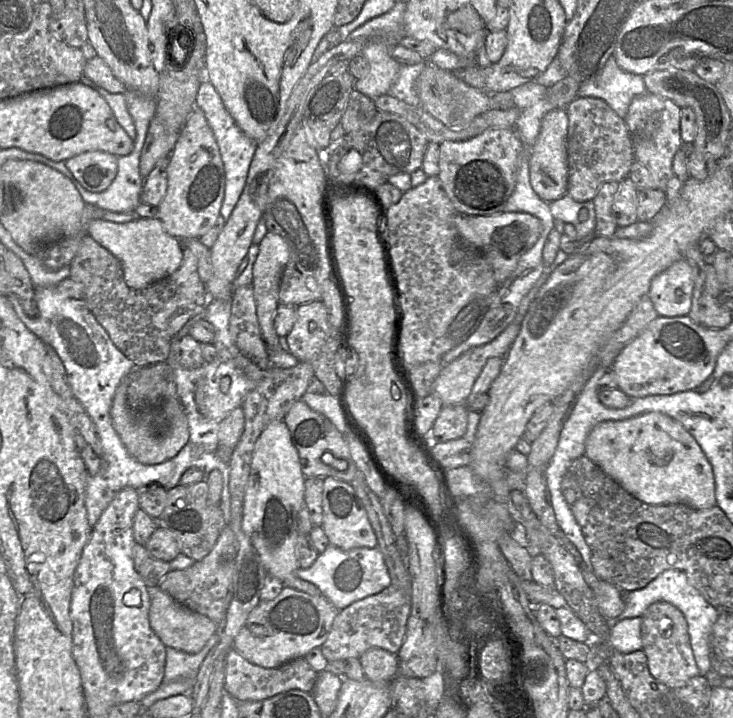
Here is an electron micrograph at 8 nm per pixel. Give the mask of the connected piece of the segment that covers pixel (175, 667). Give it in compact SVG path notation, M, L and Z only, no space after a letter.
M212 635L205 646L197 653L187 653L167 647L163 683L177 679L194 679L202 662L217 642L219 642L219 636Z

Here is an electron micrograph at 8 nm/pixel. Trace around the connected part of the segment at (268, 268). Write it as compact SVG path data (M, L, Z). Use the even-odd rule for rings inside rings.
M267 232L258 244L259 252L252 269L252 287L256 314L262 337L267 347L280 347L279 336L274 329L274 318L278 308L278 294L282 273L288 263L290 252L287 242L278 234Z

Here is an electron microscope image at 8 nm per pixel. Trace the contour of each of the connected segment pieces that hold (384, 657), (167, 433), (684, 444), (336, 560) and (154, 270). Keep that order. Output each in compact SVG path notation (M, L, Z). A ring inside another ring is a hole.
M371 648L360 658L366 679L374 683L390 683L399 674L399 661L396 654L382 648Z
M129 374L117 387L111 405L112 424L121 442L127 452L142 464L154 465L172 459L184 447L190 435L188 418L182 403L179 398L168 398L164 406L167 427L164 431L158 433L153 425L141 425L134 419L127 399L128 379Z
M648 412L598 423L585 442L585 454L629 494L650 505L686 504L695 509L716 506L712 467L694 437L676 420Z
M329 545L323 553L318 553L309 568L299 567L296 575L315 585L319 593L339 611L358 600L380 593L392 584L383 554L377 547L341 550Z
M137 218L125 223L92 219L86 224L85 233L119 261L130 289L145 288L174 273L182 263L182 241L170 236L158 218Z

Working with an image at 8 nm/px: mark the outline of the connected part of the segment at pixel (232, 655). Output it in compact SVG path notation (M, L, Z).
M232 648L225 657L224 689L237 701L260 701L292 689L311 692L318 674L304 658L294 659L276 668L264 668L248 662Z

